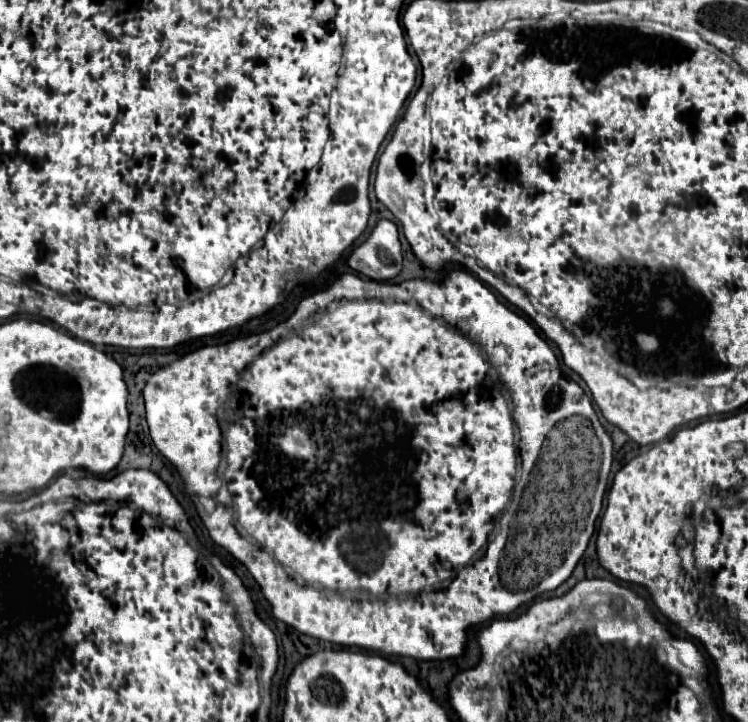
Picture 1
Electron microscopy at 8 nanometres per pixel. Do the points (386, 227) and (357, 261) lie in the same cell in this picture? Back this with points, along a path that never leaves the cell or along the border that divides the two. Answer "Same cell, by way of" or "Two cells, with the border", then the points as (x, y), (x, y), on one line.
Same cell, by way of (371, 244)

